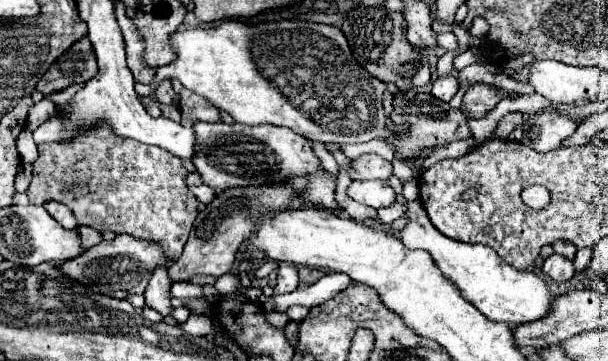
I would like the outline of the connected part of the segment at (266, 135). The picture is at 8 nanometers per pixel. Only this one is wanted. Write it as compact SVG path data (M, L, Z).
M198 121L194 125L196 129L196 155L192 163L196 165L198 173L202 175L202 181L216 189L224 191L230 187L246 187L246 185L264 185L264 183L278 183L290 175L308 175L310 183L304 189L304 199L320 205L324 209L336 209L334 201L334 189L336 179L324 169L320 169L318 157L312 153L312 143L296 133L292 133L286 127L274 127L274 125L226 125L226 123L202 123Z

